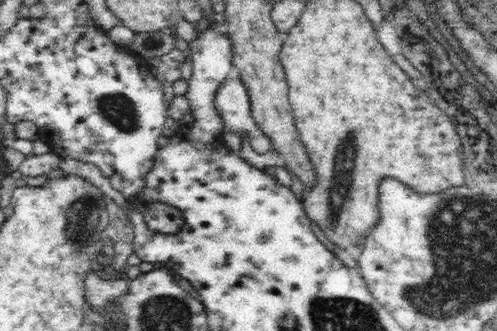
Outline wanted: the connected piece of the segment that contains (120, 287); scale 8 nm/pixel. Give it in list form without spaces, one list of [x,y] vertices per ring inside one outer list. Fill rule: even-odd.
[[[91,269],[87,272],[87,281],[85,281],[87,303],[91,303],[95,309],[103,309],[105,305],[112,307],[114,299],[120,299],[128,292],[127,283],[125,279],[110,281],[105,275],[96,275],[96,273]]]

